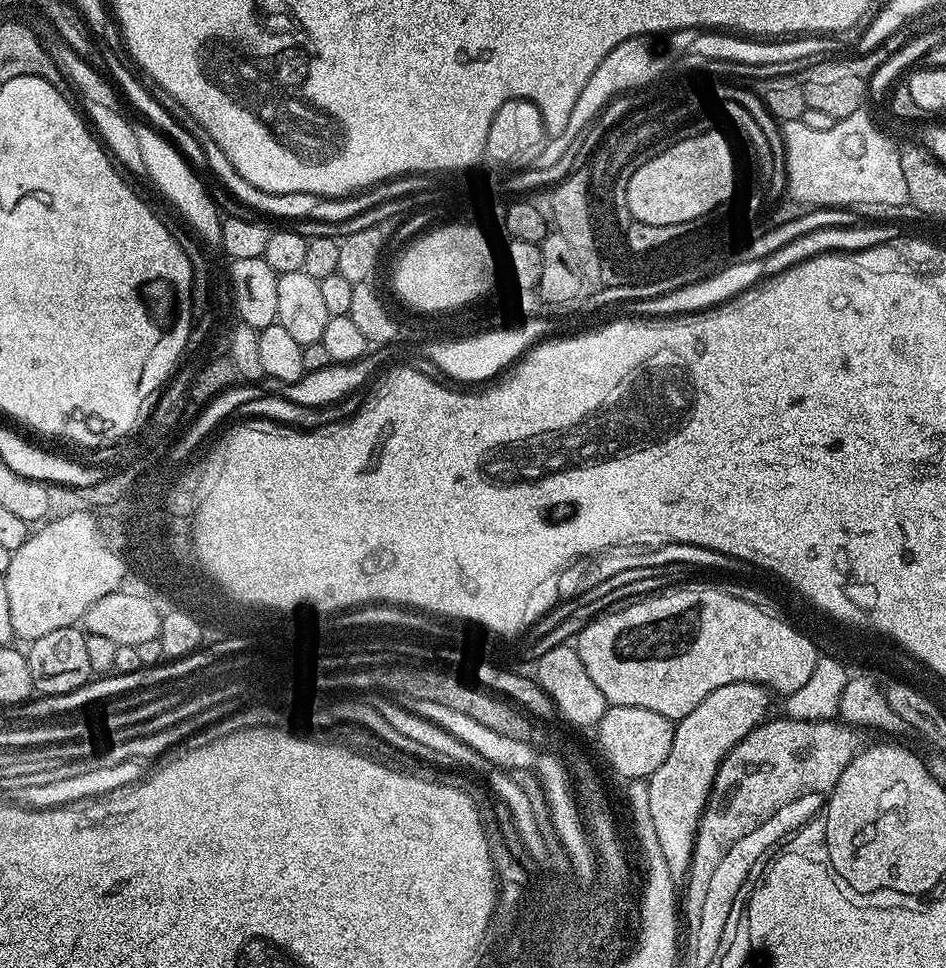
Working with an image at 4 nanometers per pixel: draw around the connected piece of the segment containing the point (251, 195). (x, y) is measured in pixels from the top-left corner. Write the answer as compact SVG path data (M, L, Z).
M165 95L162 103L166 111L171 112L172 116L180 124L181 128L199 140L202 153L205 155L204 164L206 168L216 175L215 179L228 192L231 199L236 200L246 207L252 207L258 214L264 212L268 216L281 216L284 222L292 222L288 220L300 220L303 216L316 216L320 212L321 197L310 194L309 192L295 192L294 194L278 194L277 192L267 192L266 190L258 190L258 186L250 186L250 182L246 182L246 178L242 178L242 174L238 174L238 170L234 170L234 166L230 166L230 158L226 158L226 153L219 148L218 142L214 142L214 138L208 136L206 126L202 126L202 122L198 122L198 118L194 118L194 114L190 114L190 110L186 110L186 106L176 103L176 99L172 96Z

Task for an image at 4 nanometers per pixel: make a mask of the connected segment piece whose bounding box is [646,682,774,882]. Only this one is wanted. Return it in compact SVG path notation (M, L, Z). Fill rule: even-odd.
M730 682L730 686L718 686L690 714L675 721L674 742L670 742L670 754L666 754L666 762L654 770L652 776L647 777L648 797L650 798L650 822L654 822L654 830L658 833L658 844L662 846L662 858L666 858L666 866L670 870L673 881L680 882L689 875L692 866L692 855L695 850L696 831L699 829L703 812L710 804L708 795L716 784L716 775L730 750L738 742L746 738L769 715L768 707L774 699L773 693L762 684L754 682Z

